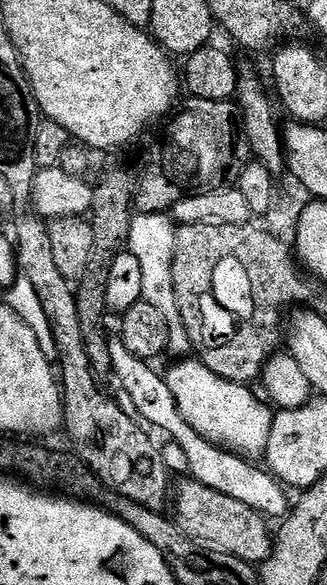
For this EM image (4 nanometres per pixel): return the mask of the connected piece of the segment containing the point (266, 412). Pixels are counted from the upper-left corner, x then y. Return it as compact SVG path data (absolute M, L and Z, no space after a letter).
M199 359L180 360L166 372L178 410L190 426L212 444L243 457L263 457L268 451L273 409L263 404L246 384L235 384L201 364Z

